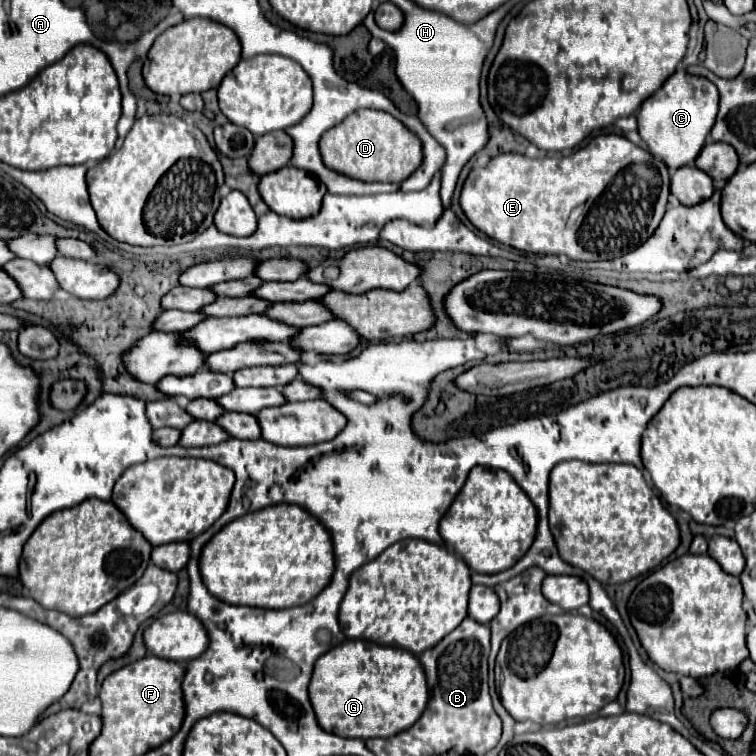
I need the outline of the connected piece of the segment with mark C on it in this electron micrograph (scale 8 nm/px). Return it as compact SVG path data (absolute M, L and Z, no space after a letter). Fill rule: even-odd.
M679 66L675 74L665 80L661 90L657 90L657 94L651 94L641 104L641 110L637 112L639 136L649 146L649 152L661 158L673 172L699 156L705 138L717 118L717 106L719 92L715 84L711 84L707 78L691 76L683 66Z

